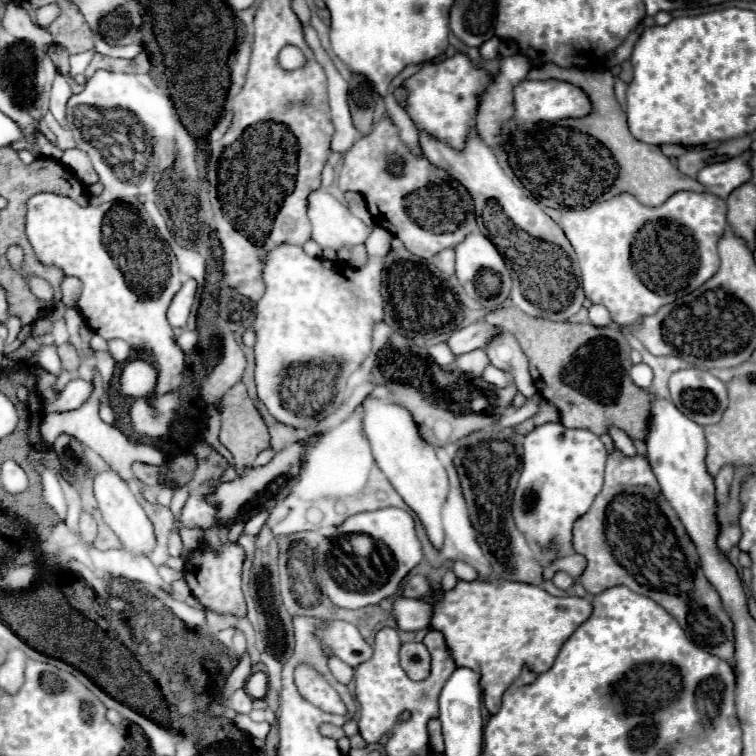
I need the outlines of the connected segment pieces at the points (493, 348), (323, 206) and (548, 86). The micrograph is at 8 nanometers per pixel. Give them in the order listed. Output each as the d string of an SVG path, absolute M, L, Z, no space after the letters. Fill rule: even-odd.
M502 332L500 336L496 336L486 348L486 354L496 368L502 368L504 372L514 376L520 394L524 394L526 398L536 394L536 386L528 370L528 358L524 356L520 344L510 332Z
M330 194L312 196L308 210L312 220L312 240L322 250L356 246L370 234L370 228Z
M524 80L514 90L514 122L518 130L532 130L540 122L556 122L564 118L582 118L592 112L592 102L584 90L560 80Z

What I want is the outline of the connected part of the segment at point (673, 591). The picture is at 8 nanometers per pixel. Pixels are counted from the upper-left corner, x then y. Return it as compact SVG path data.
M620 450L608 456L600 494L592 508L574 522L574 550L588 560L580 584L590 594L602 594L620 582L632 592L652 598L678 620L696 646L722 660L730 660L734 654L732 620L718 592L702 574L696 546L656 484L646 458L626 458Z

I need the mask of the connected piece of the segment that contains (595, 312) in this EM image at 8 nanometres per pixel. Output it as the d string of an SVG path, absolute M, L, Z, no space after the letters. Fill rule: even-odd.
M592 304L590 306L590 322L594 326L608 326L608 324L612 324L612 318L610 318L610 312L604 306Z

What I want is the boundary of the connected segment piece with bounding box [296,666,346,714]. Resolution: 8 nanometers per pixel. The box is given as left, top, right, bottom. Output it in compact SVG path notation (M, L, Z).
M298 666L296 668L296 686L300 690L300 694L312 702L314 706L318 706L324 712L334 712L334 714L344 714L346 708L340 700L340 696L336 694L336 690L332 686L328 686L328 682L310 666Z

